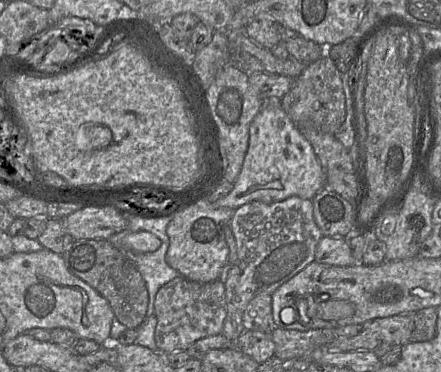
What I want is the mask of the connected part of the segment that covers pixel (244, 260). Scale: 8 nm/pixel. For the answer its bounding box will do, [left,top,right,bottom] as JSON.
[222,196,323,345]

